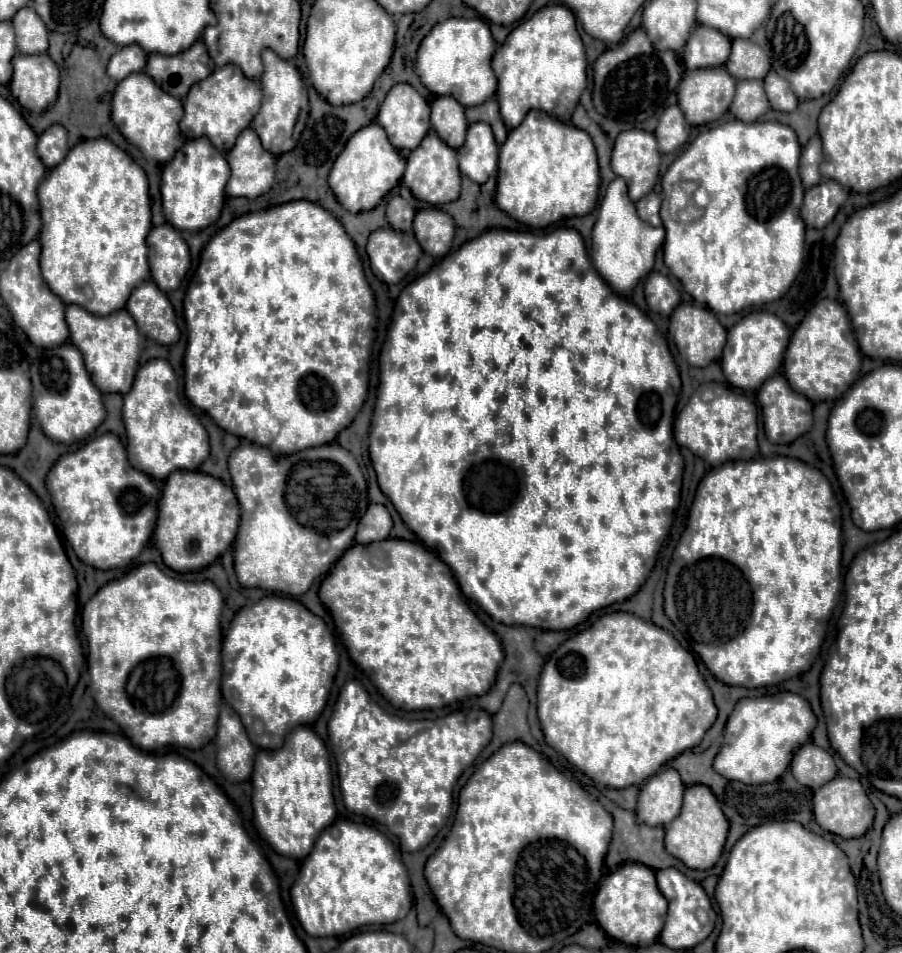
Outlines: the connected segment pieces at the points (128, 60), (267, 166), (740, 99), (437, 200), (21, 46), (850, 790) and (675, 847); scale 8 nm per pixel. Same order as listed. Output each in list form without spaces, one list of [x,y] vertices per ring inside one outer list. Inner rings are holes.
[[[138,45],[122,47],[116,55],[112,55],[112,59],[108,63],[108,75],[114,81],[122,81],[126,75],[142,71],[146,61],[148,61],[148,53],[144,49],[140,49]]]
[[[252,129],[240,133],[236,145],[228,153],[232,175],[226,185],[230,197],[260,197],[270,191],[274,183],[276,157],[260,145],[258,135]]]
[[[762,81],[758,83],[736,83],[736,95],[730,105],[730,113],[744,121],[744,123],[754,123],[760,115],[764,115],[770,109],[770,103],[766,99]]]
[[[430,131],[426,135],[426,139],[422,139],[422,143],[408,155],[404,183],[412,191],[412,195],[420,201],[426,201],[432,205],[456,201],[460,195],[460,183],[462,183],[456,151],[452,147],[446,147],[446,143],[442,143],[442,139],[438,139],[438,135],[434,135],[434,131]]]
[[[22,7],[12,19],[16,31],[16,45],[18,51],[24,55],[38,55],[38,51],[48,49],[48,29],[38,19],[32,7]]]
[[[834,777],[830,783],[822,785],[814,793],[814,819],[828,833],[840,835],[844,839],[862,837],[872,827],[874,805],[870,803],[870,799],[868,799],[868,795],[858,779]]]
[[[692,785],[684,793],[684,805],[680,815],[666,827],[666,851],[678,857],[686,867],[706,871],[716,865],[724,849],[728,835],[728,821],[706,785]]]

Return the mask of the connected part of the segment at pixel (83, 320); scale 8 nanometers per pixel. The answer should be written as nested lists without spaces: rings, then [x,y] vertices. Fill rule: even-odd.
[[[78,305],[66,307],[66,323],[70,327],[70,341],[82,351],[92,383],[102,393],[126,393],[132,387],[138,359],[140,359],[140,335],[132,315],[126,309],[114,311],[106,317],[94,315]]]

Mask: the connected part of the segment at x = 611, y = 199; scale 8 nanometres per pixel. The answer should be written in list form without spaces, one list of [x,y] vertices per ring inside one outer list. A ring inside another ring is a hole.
[[[616,177],[606,189],[606,195],[598,209],[596,225],[592,229],[592,263],[614,293],[630,297],[638,281],[652,271],[656,251],[664,243],[665,235],[664,227],[650,227],[650,223],[638,217],[636,205],[628,197],[626,181]]]

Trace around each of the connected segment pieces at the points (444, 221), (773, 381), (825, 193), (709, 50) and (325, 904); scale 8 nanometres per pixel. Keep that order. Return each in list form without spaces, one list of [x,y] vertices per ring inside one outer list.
[[[422,209],[414,217],[414,235],[424,253],[432,257],[444,257],[454,239],[454,219],[440,209]]]
[[[784,375],[770,377],[758,391],[758,403],[762,407],[764,431],[772,443],[792,443],[800,435],[812,429],[812,403],[804,395],[796,393]]]
[[[824,179],[822,183],[806,191],[802,205],[804,223],[814,229],[824,229],[834,219],[844,201],[846,201],[844,187],[832,179]]]
[[[698,25],[694,29],[682,51],[686,69],[720,67],[726,63],[728,55],[730,55],[730,39],[706,25]]]
[[[338,819],[318,837],[312,853],[304,861],[296,883],[292,885],[292,903],[304,931],[312,937],[332,937],[372,923],[394,923],[402,911],[410,909],[410,879],[404,863],[396,857],[392,841],[380,831]]]

